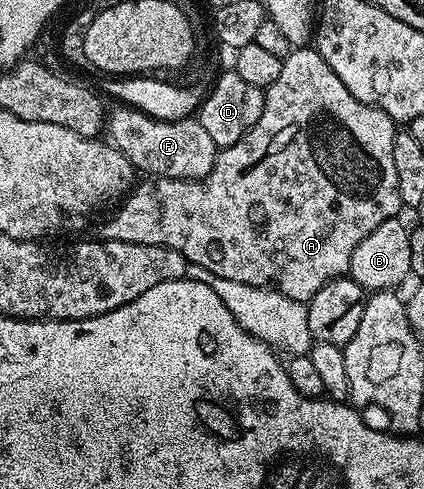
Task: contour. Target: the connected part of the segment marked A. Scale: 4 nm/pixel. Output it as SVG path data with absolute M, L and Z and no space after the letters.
M314 47L296 48L283 60L281 74L277 74L277 82L273 82L265 89L261 118L257 118L255 125L240 140L233 142L233 146L222 149L216 155L211 173L203 180L170 180L156 176L144 179L142 181L144 184L136 183L126 199L114 209L116 212L100 226L98 235L104 240L156 244L172 248L186 258L188 265L209 270L209 274L217 274L217 278L245 282L245 286L271 288L273 291L285 294L285 298L309 301L313 298L313 294L317 294L317 290L321 290L321 286L325 286L331 280L336 280L338 276L350 273L353 250L357 250L359 243L370 232L377 230L381 222L394 220L400 215L399 208L404 207L404 202L399 197L397 170L393 167L393 138L396 131L396 121L391 120L389 114L349 94L345 82L341 82L341 78L333 74L329 62L325 62L325 58L321 58L321 54L316 52Z

